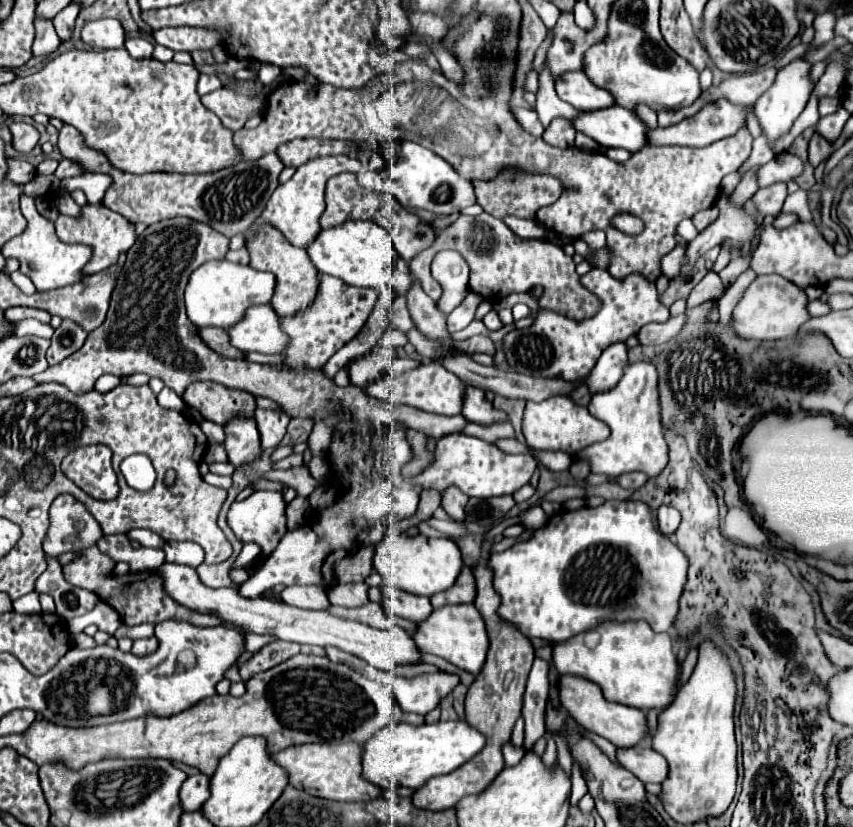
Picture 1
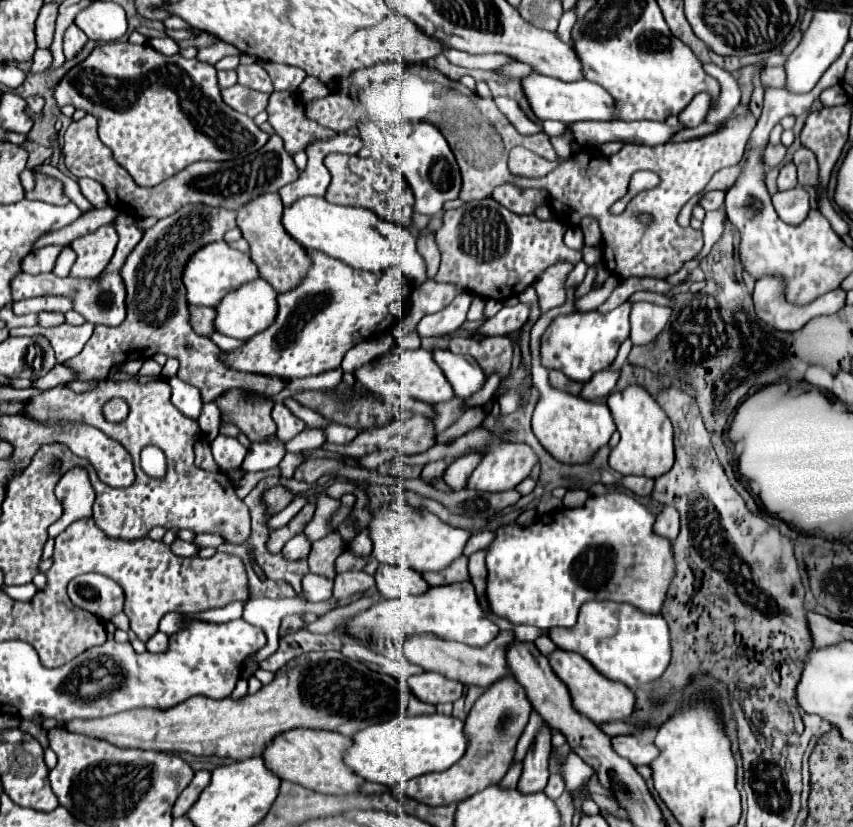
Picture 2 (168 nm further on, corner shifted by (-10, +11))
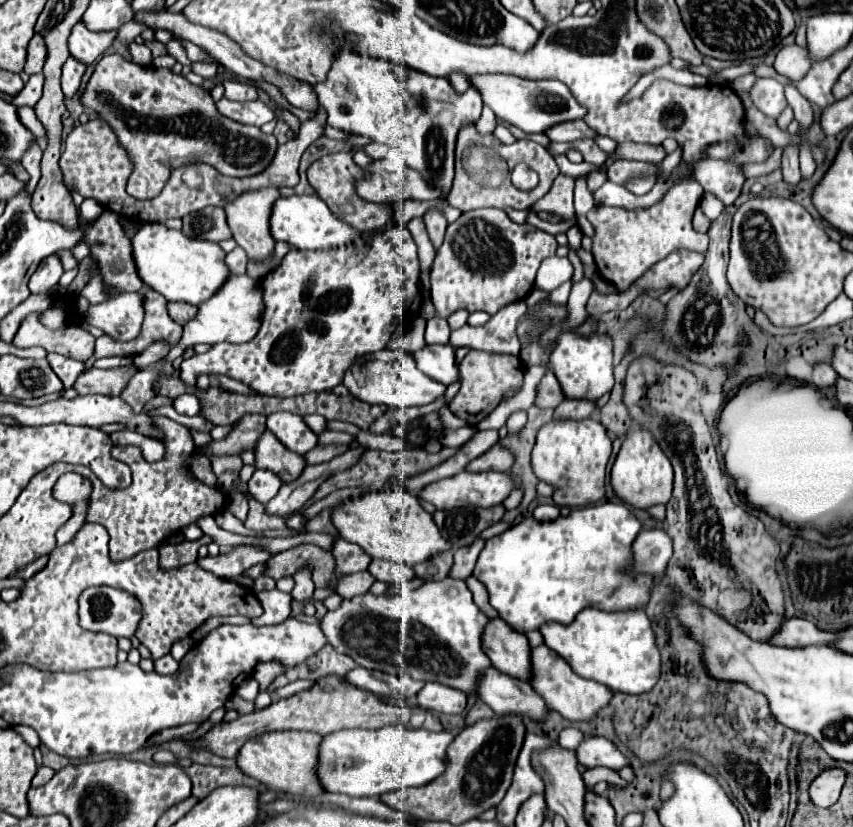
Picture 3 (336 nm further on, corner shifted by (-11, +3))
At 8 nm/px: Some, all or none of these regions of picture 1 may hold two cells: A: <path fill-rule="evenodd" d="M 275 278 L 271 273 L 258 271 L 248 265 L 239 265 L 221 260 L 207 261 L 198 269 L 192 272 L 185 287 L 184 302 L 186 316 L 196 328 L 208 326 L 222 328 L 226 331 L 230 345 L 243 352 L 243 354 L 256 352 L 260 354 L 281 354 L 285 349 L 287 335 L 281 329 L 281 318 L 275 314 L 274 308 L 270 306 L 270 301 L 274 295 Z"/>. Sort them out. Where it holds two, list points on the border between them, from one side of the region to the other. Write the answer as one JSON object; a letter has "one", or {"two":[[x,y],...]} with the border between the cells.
{"A":{"two":[[268,304],[258,303],[249,306],[236,322],[224,329]]}}

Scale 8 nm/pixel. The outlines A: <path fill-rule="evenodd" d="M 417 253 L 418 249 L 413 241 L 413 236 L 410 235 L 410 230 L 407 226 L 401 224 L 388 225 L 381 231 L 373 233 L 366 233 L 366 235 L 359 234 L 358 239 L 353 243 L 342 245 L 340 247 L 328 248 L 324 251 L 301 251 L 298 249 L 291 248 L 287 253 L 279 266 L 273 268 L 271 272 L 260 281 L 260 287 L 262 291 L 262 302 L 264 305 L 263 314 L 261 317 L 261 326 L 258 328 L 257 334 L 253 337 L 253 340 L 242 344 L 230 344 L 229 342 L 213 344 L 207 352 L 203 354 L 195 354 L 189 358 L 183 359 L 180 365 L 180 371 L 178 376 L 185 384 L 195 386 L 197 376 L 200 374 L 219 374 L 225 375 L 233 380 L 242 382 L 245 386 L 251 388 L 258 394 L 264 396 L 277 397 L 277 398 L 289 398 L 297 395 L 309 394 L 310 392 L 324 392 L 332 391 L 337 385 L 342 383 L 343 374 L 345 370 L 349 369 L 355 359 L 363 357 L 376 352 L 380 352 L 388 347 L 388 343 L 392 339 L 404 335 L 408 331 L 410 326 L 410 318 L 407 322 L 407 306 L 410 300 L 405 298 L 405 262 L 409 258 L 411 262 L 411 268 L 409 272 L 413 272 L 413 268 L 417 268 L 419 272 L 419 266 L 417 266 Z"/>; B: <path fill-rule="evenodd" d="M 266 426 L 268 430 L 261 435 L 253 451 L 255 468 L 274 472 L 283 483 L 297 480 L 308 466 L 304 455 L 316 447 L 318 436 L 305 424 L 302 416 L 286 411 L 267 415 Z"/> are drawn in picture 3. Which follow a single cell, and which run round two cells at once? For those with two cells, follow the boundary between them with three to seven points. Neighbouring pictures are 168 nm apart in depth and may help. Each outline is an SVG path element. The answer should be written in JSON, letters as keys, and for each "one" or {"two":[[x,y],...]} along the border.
{"A":"one","B":{"two":[[268,430],[288,449],[303,456]]}}

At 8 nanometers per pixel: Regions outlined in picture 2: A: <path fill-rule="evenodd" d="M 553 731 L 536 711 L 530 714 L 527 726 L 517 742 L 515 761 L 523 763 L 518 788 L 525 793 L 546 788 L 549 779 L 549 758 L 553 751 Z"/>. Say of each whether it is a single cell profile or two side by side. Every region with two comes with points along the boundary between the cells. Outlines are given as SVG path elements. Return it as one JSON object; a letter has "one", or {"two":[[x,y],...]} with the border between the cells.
{"A":{"two":[[543,722],[528,747],[522,762]]}}

